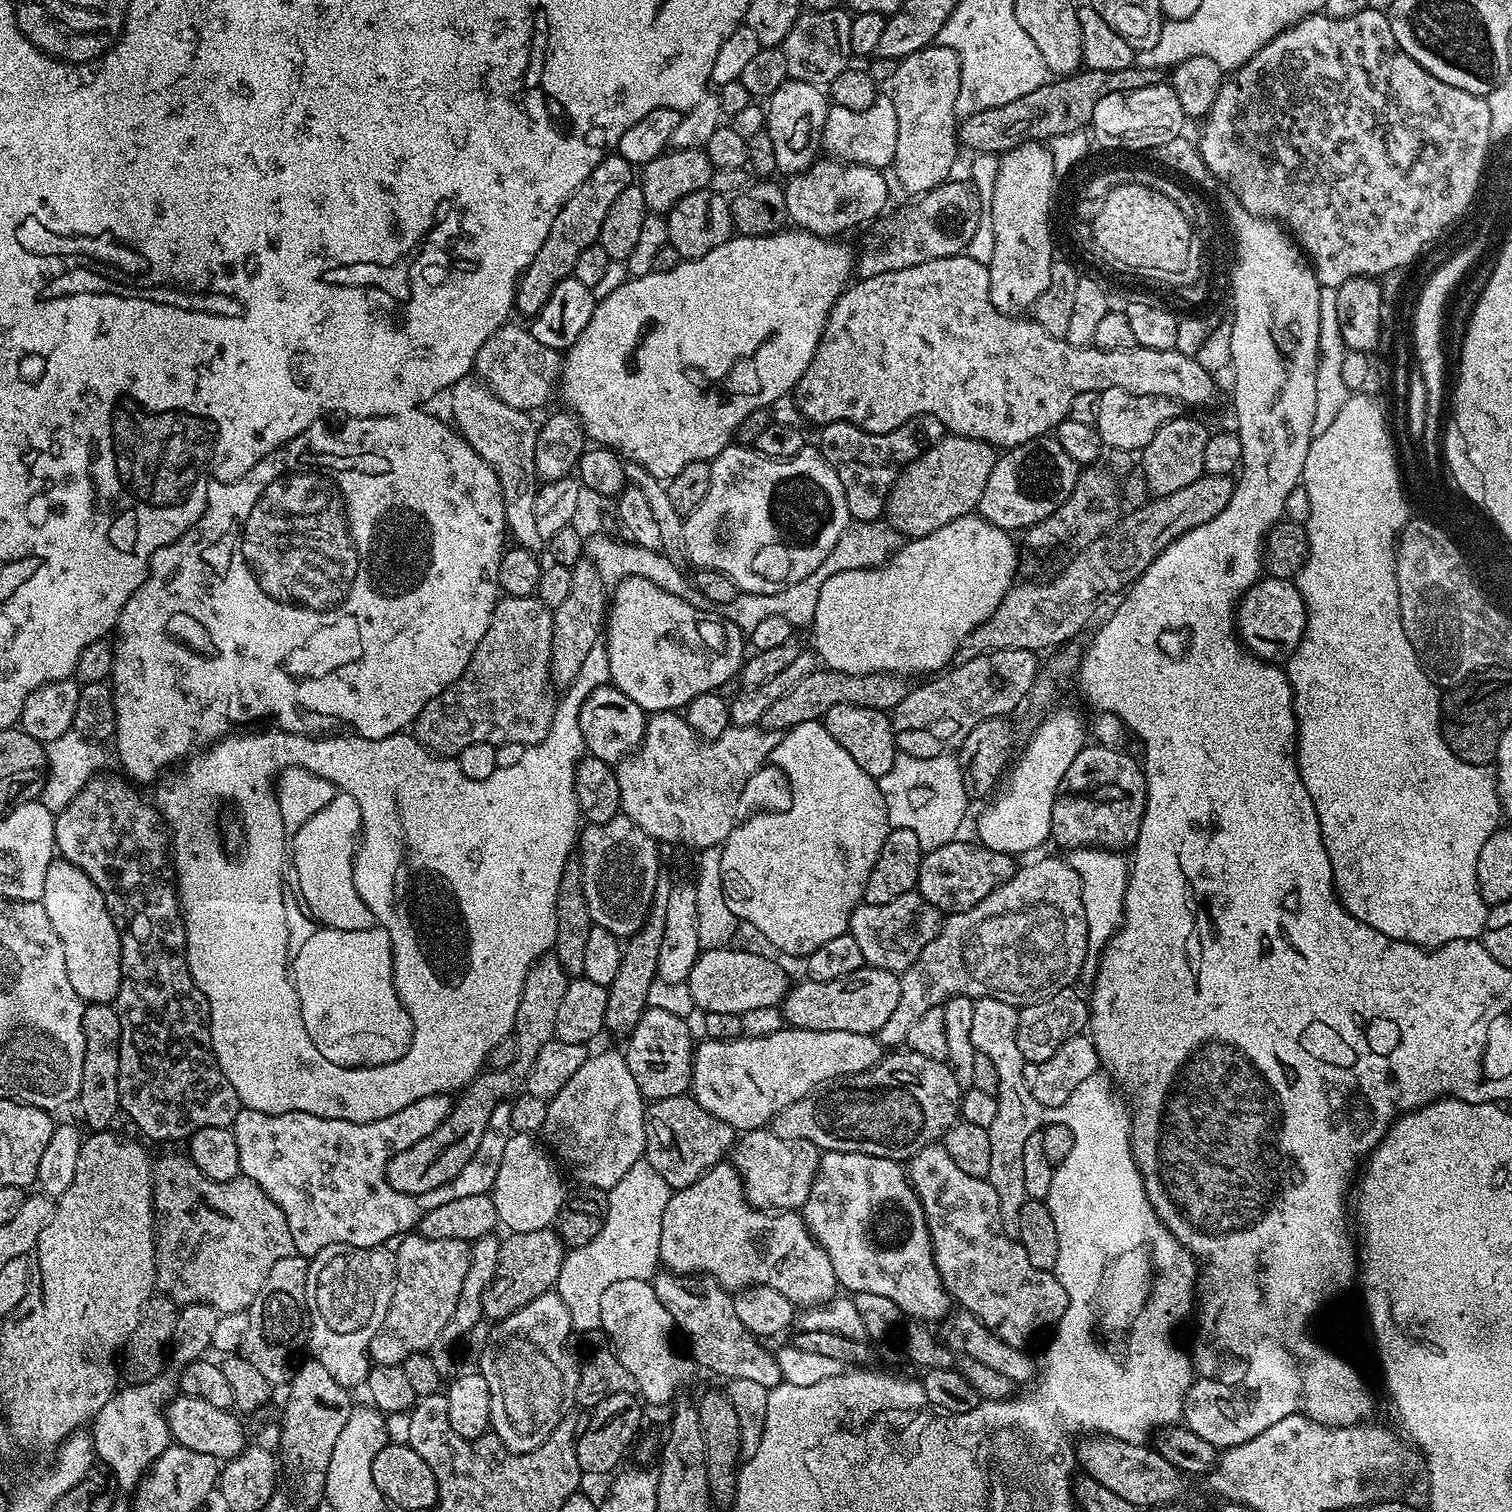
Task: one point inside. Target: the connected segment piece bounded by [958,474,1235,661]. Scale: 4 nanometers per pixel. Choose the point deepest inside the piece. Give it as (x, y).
(1032, 616)

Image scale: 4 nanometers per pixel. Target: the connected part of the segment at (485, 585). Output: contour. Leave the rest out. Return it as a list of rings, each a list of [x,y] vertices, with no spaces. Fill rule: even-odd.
[[[428,410],[400,412],[396,416],[357,416],[345,419],[343,421],[345,424],[340,429],[327,428],[324,422],[311,424],[305,432],[295,436],[288,444],[282,445],[277,451],[271,452],[266,458],[259,460],[242,478],[227,482],[209,483],[208,504],[204,508],[204,513],[198,518],[198,522],[180,535],[174,543],[162,546],[152,555],[148,565],[148,577],[144,579],[142,586],[138,586],[138,590],[134,590],[134,594],[130,594],[130,602],[126,602],[120,615],[118,631],[115,633],[115,635],[117,634],[116,640],[114,639],[116,657],[114,658],[110,683],[116,699],[114,745],[116,744],[116,752],[124,762],[126,771],[138,780],[152,780],[163,768],[170,767],[175,760],[182,759],[184,755],[187,757],[193,751],[191,748],[195,740],[215,742],[233,731],[232,724],[252,724],[255,720],[273,720],[276,723],[273,725],[277,729],[295,732],[298,736],[309,738],[320,738],[325,734],[345,732],[361,736],[367,740],[387,740],[396,732],[403,733],[407,724],[408,727],[415,725],[422,706],[426,706],[426,702],[430,702],[430,698],[442,694],[442,690],[446,690],[446,686],[454,683],[462,674],[462,670],[466,670],[478,642],[482,642],[482,634],[486,634],[486,626],[490,626],[492,615],[496,609],[496,601],[502,595],[498,582],[498,566],[506,551],[502,486],[492,467],[464,441],[464,437],[456,431],[451,423],[445,422],[443,424],[438,417],[431,416],[430,413],[424,411]]]

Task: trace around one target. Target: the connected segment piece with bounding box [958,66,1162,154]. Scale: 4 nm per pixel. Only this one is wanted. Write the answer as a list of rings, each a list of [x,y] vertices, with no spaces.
[[[1133,66],[1126,70],[1081,70],[1071,76],[1052,78],[1038,90],[1014,98],[1014,102],[1006,102],[1006,106],[994,106],[963,117],[958,124],[958,140],[972,154],[1003,154],[1026,140],[1035,138],[1044,142],[1053,136],[1078,132],[1091,125],[1094,110],[1102,98],[1159,84],[1160,75],[1161,69]]]

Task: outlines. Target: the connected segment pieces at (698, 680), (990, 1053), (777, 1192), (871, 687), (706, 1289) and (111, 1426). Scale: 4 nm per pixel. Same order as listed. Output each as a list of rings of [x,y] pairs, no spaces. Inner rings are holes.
[[[626,576],[615,588],[606,613],[606,647],[610,658],[611,683],[622,690],[626,698],[638,702],[645,713],[683,709],[694,698],[698,698],[698,694],[723,689],[723,684],[739,673],[746,659],[746,640],[740,634],[736,634],[733,640],[728,640],[729,629],[723,619],[715,620],[714,617],[699,612],[701,609],[697,605],[687,604],[665,588],[659,588],[653,580],[641,576]]]
[[[982,996],[976,1000],[974,1023],[970,1030],[970,1042],[974,1042],[976,1050],[986,1054],[986,1058],[990,1058],[990,1062],[994,1062],[994,1067],[998,1070],[998,1090],[995,1094],[998,1114],[994,1114],[994,1122],[990,1122],[987,1129],[990,1134],[990,1174],[986,1179],[998,1194],[1002,1222],[1006,1230],[1013,1234],[1019,1230],[1019,1211],[1028,1199],[1025,1172],[1022,1170],[1022,1153],[1030,1134],[1041,1131],[1042,1121],[1046,1116],[1038,1098],[1034,1098],[1034,1094],[1030,1094],[1030,1089],[1026,1087],[1026,1062],[1016,1041],[1019,1017],[1020,1013],[1013,1004]]]
[[[757,1130],[743,1133],[739,1137],[730,1160],[740,1171],[740,1178],[744,1182],[745,1197],[752,1207],[761,1210],[800,1210],[803,1209],[812,1184],[816,1181],[816,1171],[820,1165],[821,1155],[821,1149],[816,1148],[814,1142],[783,1140],[774,1135],[771,1130]]]
[[[817,670],[806,674],[798,686],[786,690],[778,702],[770,702],[766,714],[762,714],[759,727],[770,732],[787,733],[787,728],[796,728],[799,724],[812,724],[823,721],[826,710],[834,706],[866,706],[870,710],[891,713],[892,709],[906,698],[910,691],[905,677],[890,672],[875,672],[874,674],[846,674],[831,670]]]
[[[659,1271],[652,1280],[652,1289],[662,1306],[669,1311],[673,1325],[684,1332],[691,1359],[700,1367],[722,1376],[724,1380],[747,1378],[774,1389],[783,1378],[775,1353],[766,1350],[755,1335],[749,1332],[736,1314],[733,1295],[715,1278],[707,1274]]]
[[[161,1378],[151,1384],[137,1384],[118,1390],[98,1410],[90,1425],[90,1435],[95,1455],[116,1471],[114,1480],[127,1490],[132,1490],[144,1479],[152,1463],[170,1446],[170,1433],[166,1415],[166,1401],[173,1395],[174,1384]]]

